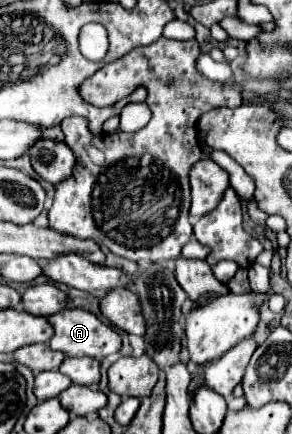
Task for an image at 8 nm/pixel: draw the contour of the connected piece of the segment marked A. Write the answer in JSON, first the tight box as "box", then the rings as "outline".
{"box":[49,307,121,359],"outline":[[[77,307],[63,309],[61,313],[51,315],[49,317],[49,323],[55,329],[55,335],[51,337],[49,347],[55,349],[55,351],[63,351],[69,357],[87,355],[87,357],[93,357],[93,359],[101,359],[101,357],[107,357],[107,355],[115,355],[121,349],[121,337],[119,337],[119,333],[111,325],[103,323],[91,311],[77,309]]]}

